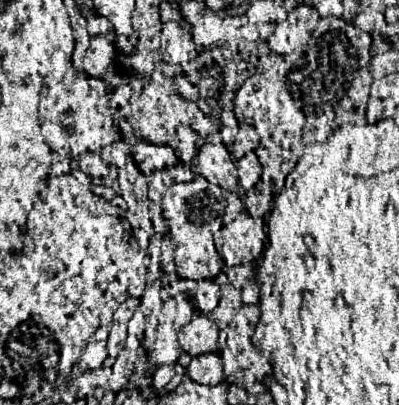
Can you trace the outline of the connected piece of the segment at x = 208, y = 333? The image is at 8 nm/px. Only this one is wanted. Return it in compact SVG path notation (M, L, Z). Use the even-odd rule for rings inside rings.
M196 315L178 331L178 343L192 357L208 353L218 343L218 327L208 317Z

